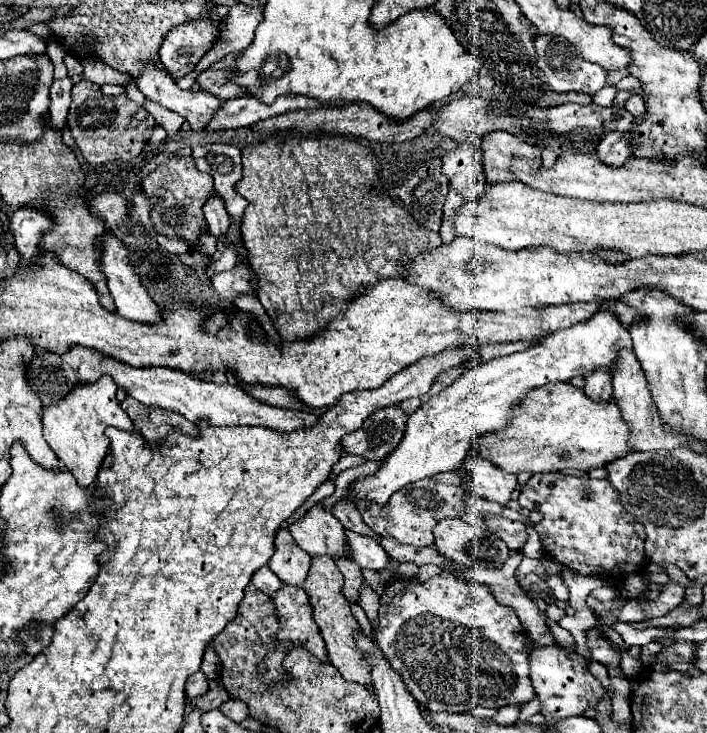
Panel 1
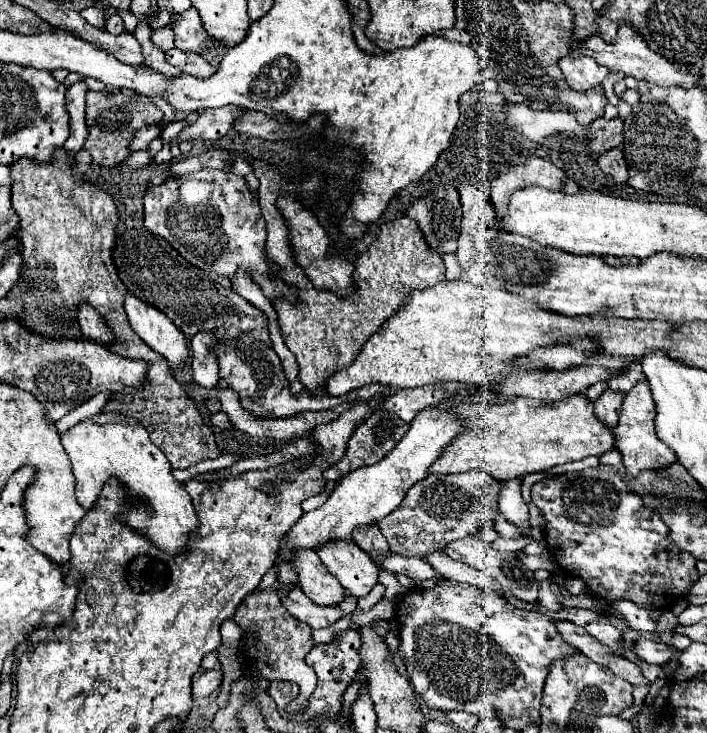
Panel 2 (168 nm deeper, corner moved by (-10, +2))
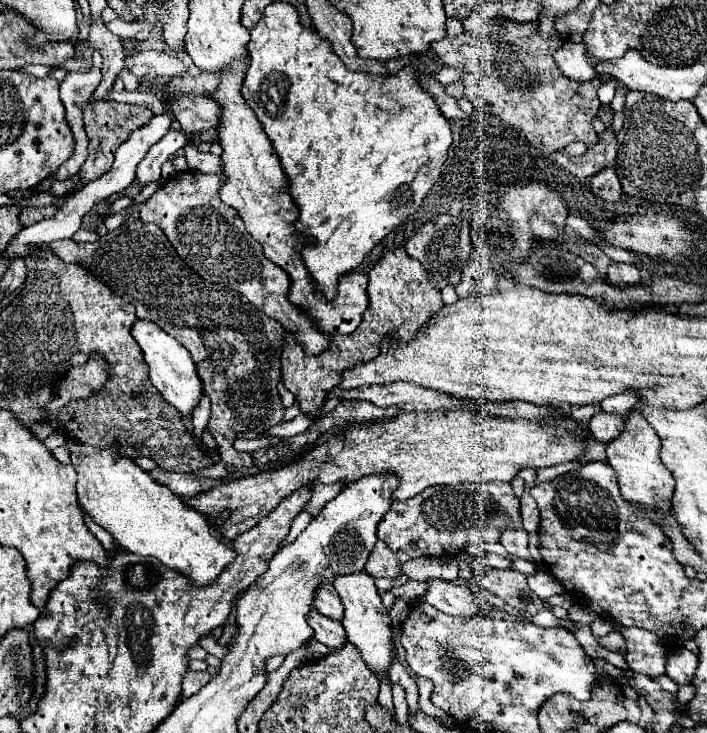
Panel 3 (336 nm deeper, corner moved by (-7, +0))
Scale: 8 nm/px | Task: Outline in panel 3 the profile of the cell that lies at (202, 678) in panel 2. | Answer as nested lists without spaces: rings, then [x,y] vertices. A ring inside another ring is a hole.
[[[189,670],[189,672],[185,674],[185,678],[183,678],[183,696],[185,696],[185,698],[193,696],[193,694],[195,694],[197,690],[201,690],[209,680],[211,680],[209,672],[193,672],[193,670]]]

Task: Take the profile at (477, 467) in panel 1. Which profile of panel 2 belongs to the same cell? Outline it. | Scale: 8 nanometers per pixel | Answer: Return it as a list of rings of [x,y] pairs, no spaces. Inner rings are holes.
[[[514,478],[508,482],[502,482],[500,488],[500,500],[498,500],[498,508],[504,514],[504,518],[514,524],[516,528],[520,528],[518,532],[524,538],[530,538],[530,516],[528,516],[528,506],[520,494],[520,484],[522,478]]]

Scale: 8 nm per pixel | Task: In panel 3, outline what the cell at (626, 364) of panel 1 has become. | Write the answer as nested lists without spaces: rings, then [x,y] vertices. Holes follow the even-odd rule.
[[[631,410],[629,416],[625,416],[625,430],[607,444],[607,462],[617,470],[619,474],[619,490],[629,502],[639,502],[649,508],[671,508],[671,494],[675,488],[675,478],[669,474],[669,470],[663,466],[659,458],[659,438],[657,432],[649,426],[645,416],[641,412]]]

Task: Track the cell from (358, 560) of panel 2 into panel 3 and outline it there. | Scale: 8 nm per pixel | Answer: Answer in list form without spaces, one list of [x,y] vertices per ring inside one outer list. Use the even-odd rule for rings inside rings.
[[[365,570],[353,572],[353,574],[339,574],[339,576],[335,576],[333,586],[345,606],[345,616],[343,616],[341,624],[347,632],[347,640],[353,642],[361,650],[361,656],[363,656],[365,664],[369,666],[369,670],[387,674],[395,646],[391,640],[391,620],[389,620],[387,610],[383,608],[381,598],[377,594],[375,578],[369,576]]]

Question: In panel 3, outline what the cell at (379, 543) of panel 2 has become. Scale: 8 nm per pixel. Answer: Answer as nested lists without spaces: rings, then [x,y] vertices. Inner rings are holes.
[[[377,542],[367,558],[365,564],[365,572],[369,572],[373,578],[397,578],[399,576],[399,562],[395,558],[395,554],[387,548],[385,542]]]

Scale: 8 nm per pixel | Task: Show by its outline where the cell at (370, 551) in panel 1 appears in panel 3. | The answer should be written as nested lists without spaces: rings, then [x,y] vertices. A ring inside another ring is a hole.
[[[427,578],[427,592],[423,596],[425,602],[435,606],[437,610],[453,616],[473,616],[479,612],[489,612],[489,606],[477,606],[473,602],[471,590],[467,586],[453,584],[443,578]]]

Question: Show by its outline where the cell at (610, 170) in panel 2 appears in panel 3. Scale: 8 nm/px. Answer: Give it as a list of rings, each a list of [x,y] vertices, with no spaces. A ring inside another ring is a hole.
[[[605,168],[599,174],[595,174],[591,180],[591,188],[593,188],[593,194],[603,198],[605,202],[617,202],[623,194],[621,182],[613,168]]]

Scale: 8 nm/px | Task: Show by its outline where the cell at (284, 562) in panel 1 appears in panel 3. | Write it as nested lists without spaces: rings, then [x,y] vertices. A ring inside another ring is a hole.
[[[323,582],[317,586],[315,590],[315,598],[313,598],[313,606],[317,612],[321,612],[323,616],[329,616],[333,620],[341,620],[343,614],[343,606],[341,606],[341,598],[335,592],[331,582]]]

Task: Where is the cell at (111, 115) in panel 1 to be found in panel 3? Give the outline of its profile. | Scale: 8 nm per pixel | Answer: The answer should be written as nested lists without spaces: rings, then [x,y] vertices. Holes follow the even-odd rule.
[[[89,100],[83,106],[83,122],[85,122],[85,130],[89,136],[89,156],[81,166],[81,182],[91,182],[95,178],[99,178],[101,174],[105,174],[111,164],[113,164],[113,156],[115,150],[121,142],[125,142],[125,138],[131,134],[131,130],[143,126],[145,122],[149,122],[153,118],[153,110],[147,106],[135,106],[135,104],[121,104],[121,102],[111,102],[111,100]]]

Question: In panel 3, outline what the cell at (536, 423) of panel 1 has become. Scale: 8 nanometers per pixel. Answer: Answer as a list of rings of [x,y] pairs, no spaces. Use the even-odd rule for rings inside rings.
[[[435,410],[435,412],[399,412],[395,418],[387,418],[385,422],[377,422],[373,426],[357,424],[353,426],[345,436],[329,438],[317,448],[311,448],[309,452],[301,454],[297,460],[269,472],[259,472],[253,476],[245,476],[221,486],[215,486],[201,496],[187,498],[185,502],[205,514],[209,520],[217,518],[223,510],[231,510],[231,516],[223,526],[219,526],[219,532],[223,538],[233,540],[241,532],[251,530],[255,524],[259,524],[283,498],[287,498],[297,488],[305,486],[307,482],[353,482],[367,474],[377,472],[395,472],[401,478],[401,484],[397,492],[393,492],[395,500],[405,500],[417,496],[421,490],[429,486],[439,484],[461,484],[461,482],[489,482],[489,480],[503,480],[511,482],[523,468],[547,468],[557,466],[569,460],[579,458],[585,452],[585,444],[589,440],[589,430],[579,424],[571,416],[555,416],[545,420],[525,420],[525,418],[481,418],[477,412],[469,410]]]

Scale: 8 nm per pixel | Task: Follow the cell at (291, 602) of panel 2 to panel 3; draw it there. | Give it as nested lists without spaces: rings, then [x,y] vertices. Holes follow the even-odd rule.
[[[313,610],[313,614],[309,614],[307,618],[309,618],[309,626],[313,628],[315,640],[319,640],[319,642],[323,642],[323,644],[327,644],[329,648],[335,648],[335,650],[339,650],[343,646],[345,630],[339,622],[325,618],[317,610]]]

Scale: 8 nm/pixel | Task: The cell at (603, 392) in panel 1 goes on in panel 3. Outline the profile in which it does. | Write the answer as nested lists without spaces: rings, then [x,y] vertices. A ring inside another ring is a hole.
[[[599,412],[589,422],[589,432],[603,444],[611,442],[617,434],[621,434],[623,428],[625,420],[619,414],[609,414],[609,412]]]

